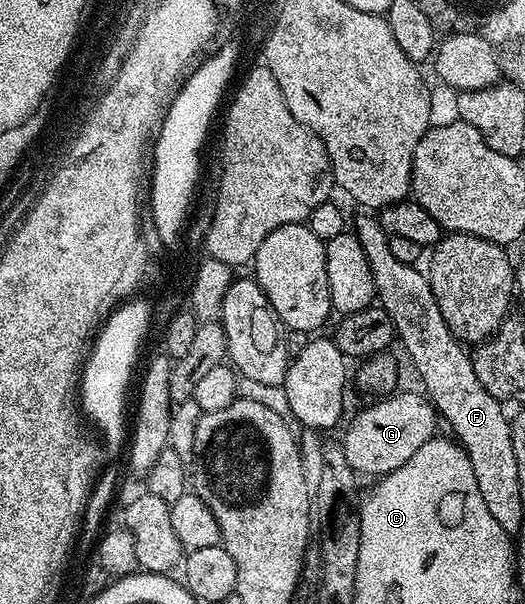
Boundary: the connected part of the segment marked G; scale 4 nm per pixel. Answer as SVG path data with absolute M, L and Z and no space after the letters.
M422 393L399 394L380 397L372 406L367 406L347 426L347 435L341 440L341 447L345 460L354 468L356 475L375 474L382 476L391 474L421 444L425 444L436 437L435 422L437 423L437 411L430 401Z

